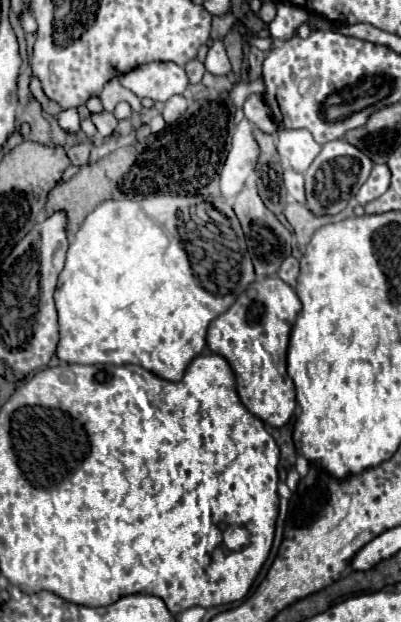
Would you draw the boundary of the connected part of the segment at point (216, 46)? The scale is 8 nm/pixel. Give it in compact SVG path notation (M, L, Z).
M215 40L213 46L209 48L209 54L205 58L205 68L215 76L229 76L231 74L231 64L227 60L223 40Z

